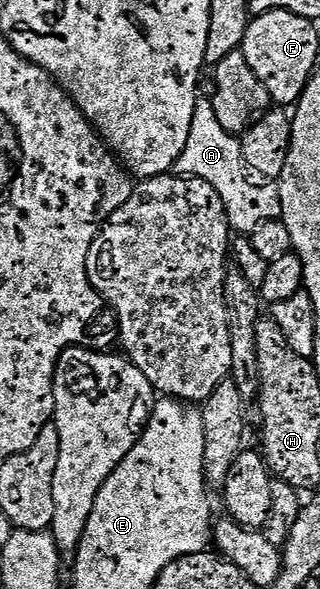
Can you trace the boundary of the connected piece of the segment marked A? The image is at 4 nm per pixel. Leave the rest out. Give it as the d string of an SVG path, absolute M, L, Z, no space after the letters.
M200 100L193 115L193 131L189 135L189 147L185 147L185 155L181 155L174 172L193 181L209 183L209 187L213 187L213 191L221 195L221 203L225 203L227 218L236 234L250 235L265 223L283 219L283 204L278 184L271 183L263 187L267 189L258 189L254 185L256 182L249 176L248 167L243 161L240 138L231 137L229 131L221 127L220 121L217 120L217 111L210 100Z

